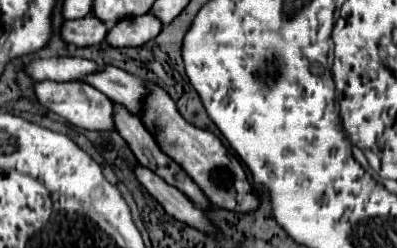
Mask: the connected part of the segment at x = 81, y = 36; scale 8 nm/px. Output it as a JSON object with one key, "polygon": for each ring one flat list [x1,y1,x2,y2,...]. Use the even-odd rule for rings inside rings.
{"polygon":[[87,16,79,20,67,20,61,28,61,36,65,42,73,46,93,46,101,44,107,36,109,28,97,16]]}

